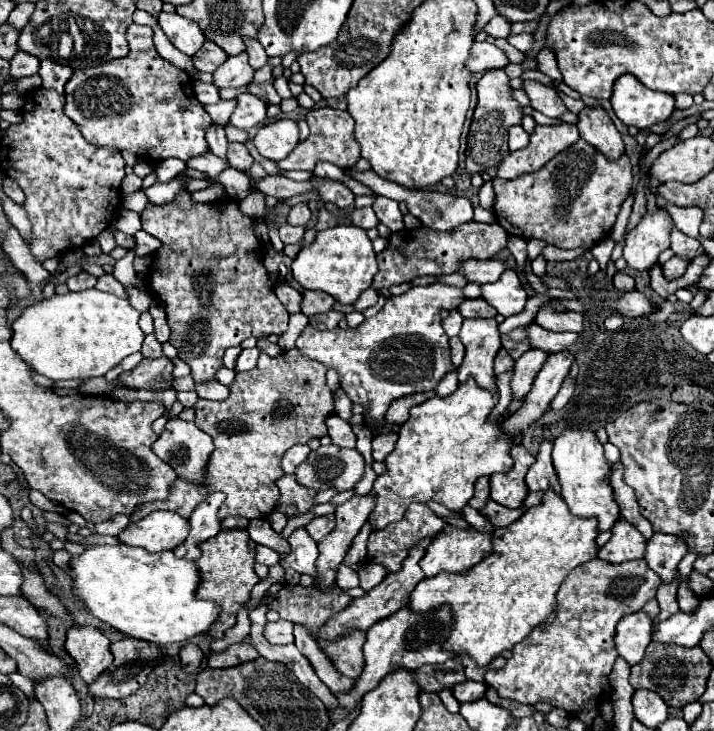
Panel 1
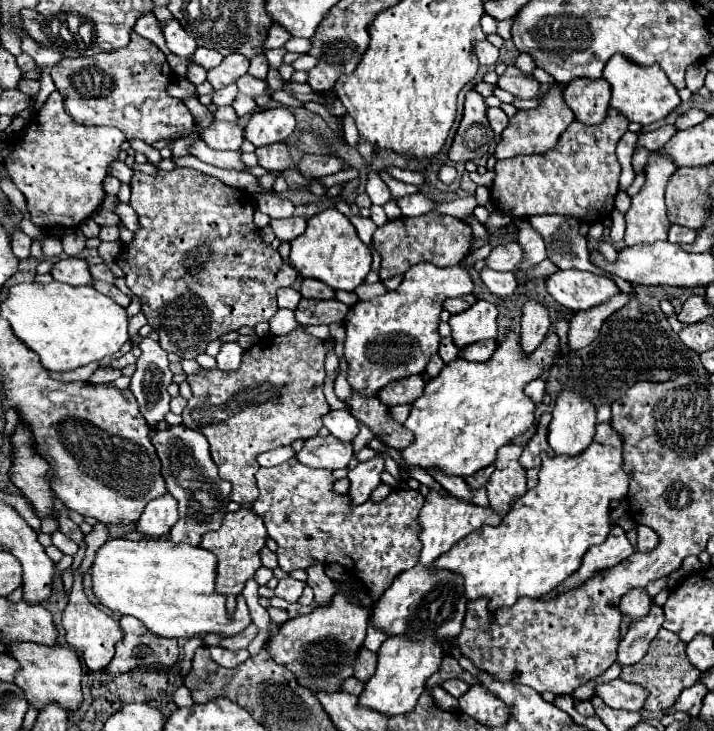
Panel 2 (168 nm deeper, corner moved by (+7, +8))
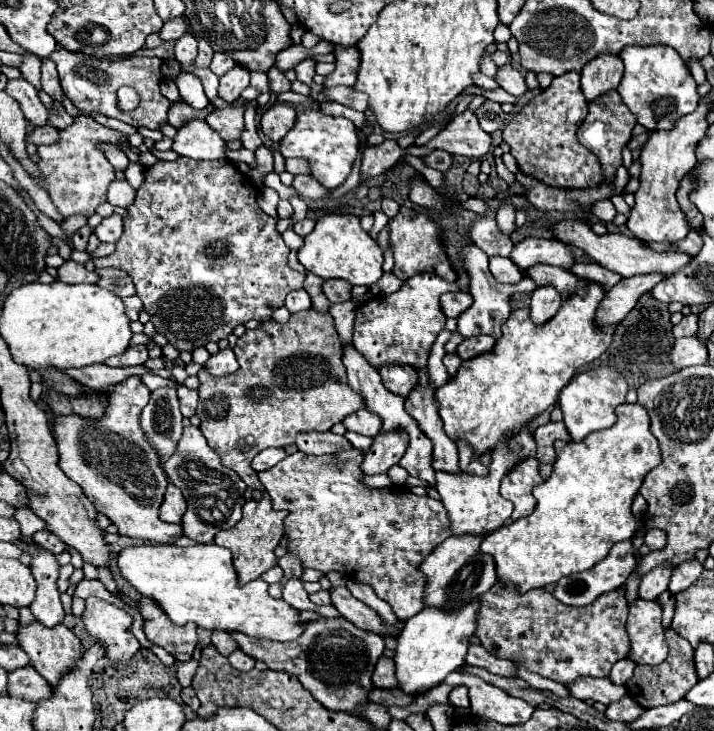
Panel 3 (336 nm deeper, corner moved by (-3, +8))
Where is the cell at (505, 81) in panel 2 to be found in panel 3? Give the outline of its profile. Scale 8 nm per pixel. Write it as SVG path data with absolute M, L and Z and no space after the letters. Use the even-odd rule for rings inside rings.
M500 67L498 75L496 75L496 81L498 81L498 85L500 85L504 91L508 91L510 95L522 97L522 95L528 93L528 85L526 85L524 77L522 77L516 69L512 69L512 67Z

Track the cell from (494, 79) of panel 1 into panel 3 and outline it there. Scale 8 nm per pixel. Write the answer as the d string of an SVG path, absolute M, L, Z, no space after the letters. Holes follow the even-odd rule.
M472 109L456 115L446 129L442 129L424 147L408 147L410 155L422 157L434 149L444 149L452 155L464 155L470 159L482 159L492 147L492 135L486 133Z

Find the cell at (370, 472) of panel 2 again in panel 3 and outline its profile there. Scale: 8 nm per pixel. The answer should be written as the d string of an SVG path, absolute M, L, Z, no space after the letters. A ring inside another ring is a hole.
M380 433L374 437L370 451L364 455L362 473L382 475L402 459L406 451L406 433Z

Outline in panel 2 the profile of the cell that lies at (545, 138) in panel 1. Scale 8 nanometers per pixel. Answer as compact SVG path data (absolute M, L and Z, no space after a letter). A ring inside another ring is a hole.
M552 85L550 91L540 99L540 105L536 109L528 111L518 111L510 121L508 127L502 133L500 143L496 145L496 159L510 159L516 155L534 155L534 153L546 153L548 149L556 147L560 135L566 131L566 127L574 121L572 109L566 105L562 97L564 87L562 85Z

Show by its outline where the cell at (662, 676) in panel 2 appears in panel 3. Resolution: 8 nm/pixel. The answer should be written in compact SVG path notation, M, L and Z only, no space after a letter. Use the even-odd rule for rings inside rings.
M666 629L666 643L670 647L668 657L660 665L638 665L634 669L632 679L626 683L628 695L638 705L642 705L644 709L676 703L676 701L684 699L684 695L698 683L698 675L696 675L696 669L694 669L694 649L692 649L692 645L684 637L680 637L674 629Z

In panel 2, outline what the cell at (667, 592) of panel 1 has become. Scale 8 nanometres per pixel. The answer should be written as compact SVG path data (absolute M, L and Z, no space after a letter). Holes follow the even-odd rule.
M652 605L650 613L644 619L634 621L634 625L630 625L628 633L624 635L624 639L620 641L620 647L618 647L616 661L620 663L620 667L628 667L632 663L638 663L646 655L648 645L656 637L656 633L660 631L662 623L664 623L662 607Z

